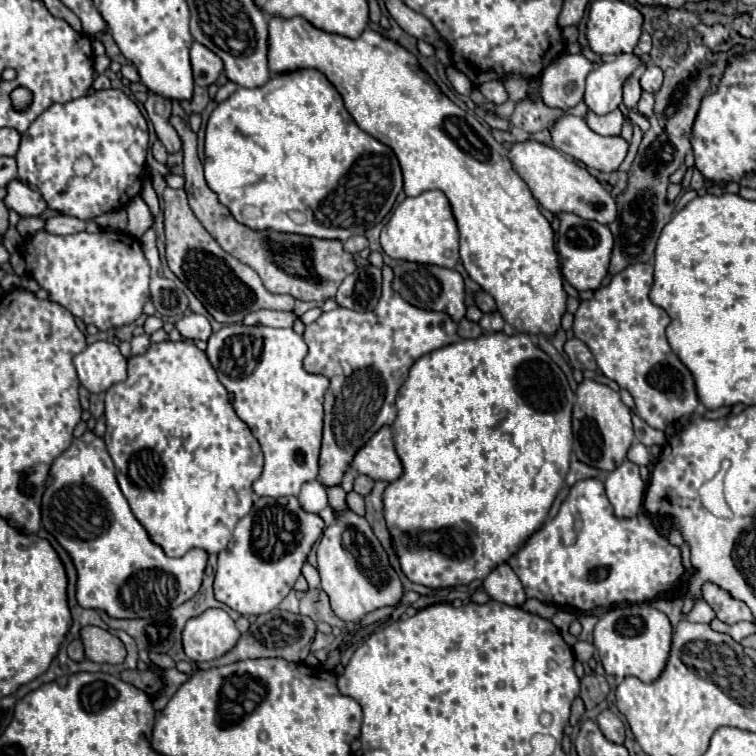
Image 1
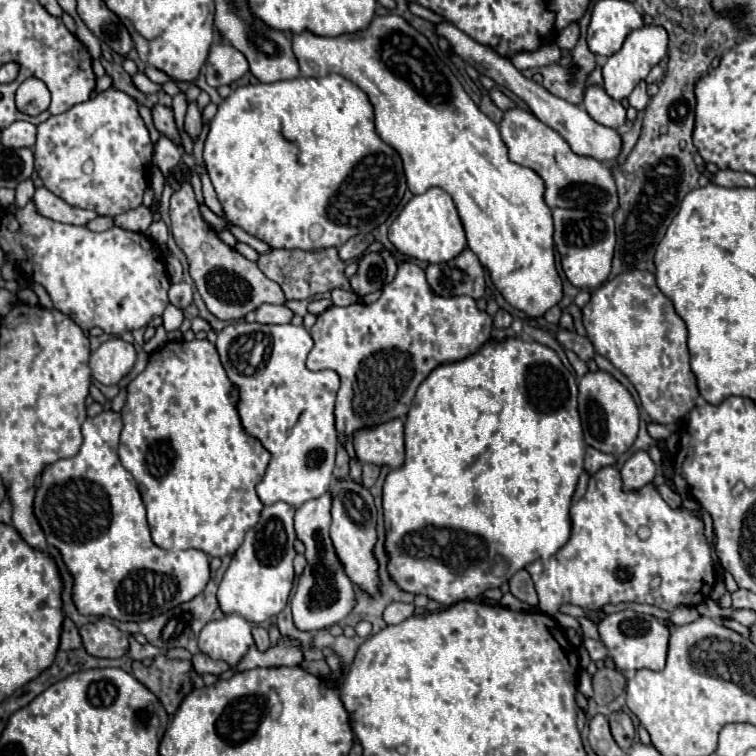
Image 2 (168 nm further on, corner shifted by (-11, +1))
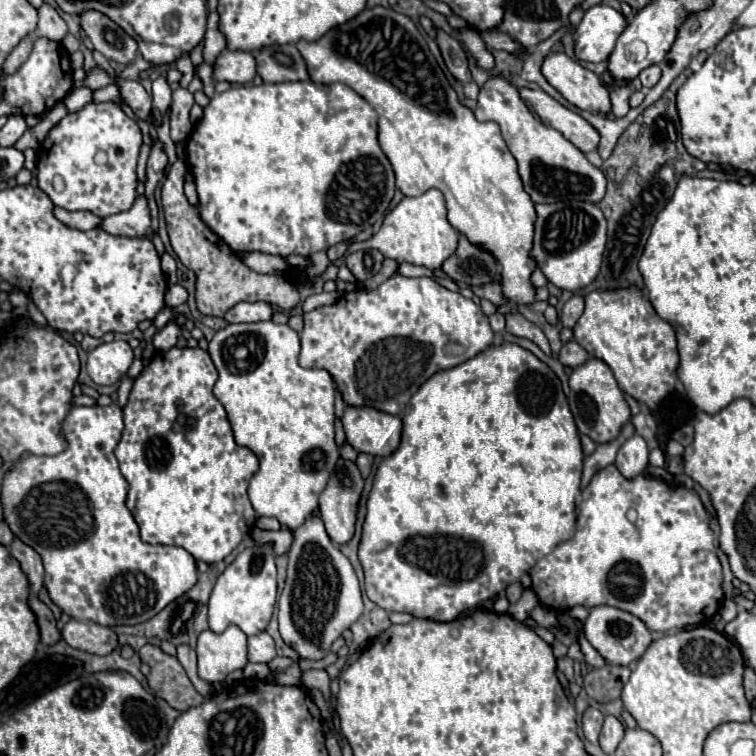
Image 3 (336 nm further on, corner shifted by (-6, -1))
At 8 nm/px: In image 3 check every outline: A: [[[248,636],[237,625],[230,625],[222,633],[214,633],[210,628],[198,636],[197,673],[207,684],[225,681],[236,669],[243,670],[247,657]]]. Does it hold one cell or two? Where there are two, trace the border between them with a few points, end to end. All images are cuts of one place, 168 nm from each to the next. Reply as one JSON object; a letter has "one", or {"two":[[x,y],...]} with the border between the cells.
{"A":"one"}

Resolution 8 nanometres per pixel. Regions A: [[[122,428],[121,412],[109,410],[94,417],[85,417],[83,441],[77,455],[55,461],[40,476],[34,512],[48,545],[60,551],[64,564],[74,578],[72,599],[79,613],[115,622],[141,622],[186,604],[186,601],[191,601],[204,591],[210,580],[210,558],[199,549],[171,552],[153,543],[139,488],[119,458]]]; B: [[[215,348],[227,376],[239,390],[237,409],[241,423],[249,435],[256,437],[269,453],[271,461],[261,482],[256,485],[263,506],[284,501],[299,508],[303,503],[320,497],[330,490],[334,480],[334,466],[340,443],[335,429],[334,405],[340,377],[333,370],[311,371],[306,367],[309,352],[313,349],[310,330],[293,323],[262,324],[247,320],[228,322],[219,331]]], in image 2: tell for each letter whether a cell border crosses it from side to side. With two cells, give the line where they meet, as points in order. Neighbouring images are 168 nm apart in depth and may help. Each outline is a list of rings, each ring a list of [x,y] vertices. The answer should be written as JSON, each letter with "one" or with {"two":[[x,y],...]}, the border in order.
{"A":"one","B":"one"}

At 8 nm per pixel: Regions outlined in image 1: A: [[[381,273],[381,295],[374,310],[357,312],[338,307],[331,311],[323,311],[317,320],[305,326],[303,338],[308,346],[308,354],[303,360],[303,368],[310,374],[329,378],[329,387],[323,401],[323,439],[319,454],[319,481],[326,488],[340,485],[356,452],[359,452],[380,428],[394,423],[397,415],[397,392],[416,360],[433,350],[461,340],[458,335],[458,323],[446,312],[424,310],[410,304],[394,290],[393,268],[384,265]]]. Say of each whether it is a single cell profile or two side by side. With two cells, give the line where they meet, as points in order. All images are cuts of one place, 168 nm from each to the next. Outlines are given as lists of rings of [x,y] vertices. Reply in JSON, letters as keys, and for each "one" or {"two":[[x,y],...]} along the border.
{"A":"one"}

